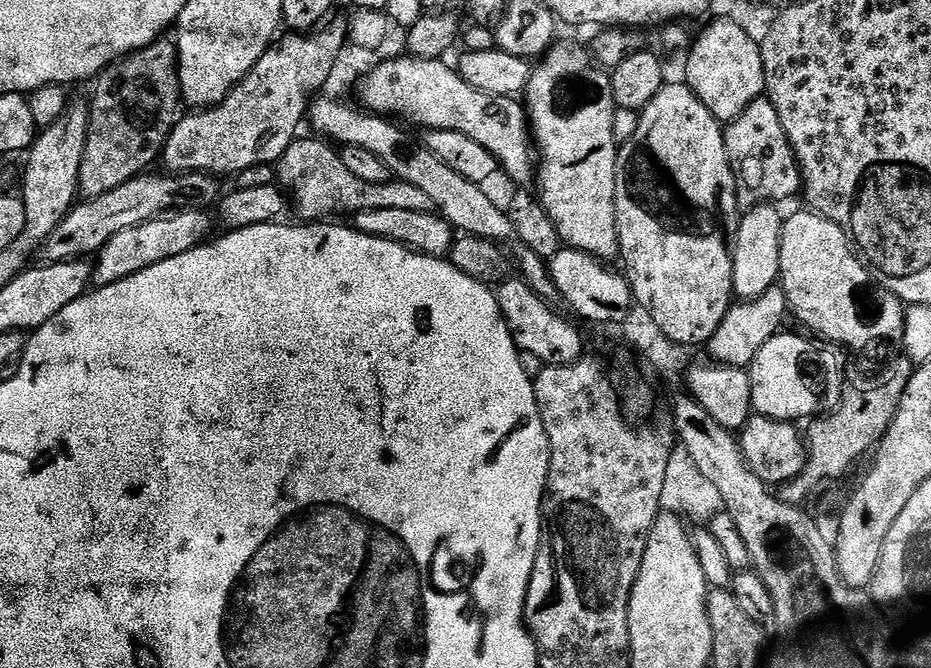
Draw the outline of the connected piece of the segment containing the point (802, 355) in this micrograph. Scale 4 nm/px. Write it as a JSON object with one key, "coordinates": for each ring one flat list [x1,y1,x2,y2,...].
{"coordinates":[[777,334,766,342,752,359,752,411,771,420,807,421,819,417,840,403,845,369,842,360,823,343,815,344,804,336]]}

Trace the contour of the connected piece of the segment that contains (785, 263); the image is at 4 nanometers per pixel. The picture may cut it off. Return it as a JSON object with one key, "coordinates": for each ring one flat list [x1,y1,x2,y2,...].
{"coordinates":[[803,211,789,220,787,217,780,230,778,284,784,289,791,315,837,345,843,340,848,340,847,344,868,344,872,336,888,336,888,340,903,336,904,301,874,282,873,273,865,268,853,245,842,238,840,227,817,212]]}

